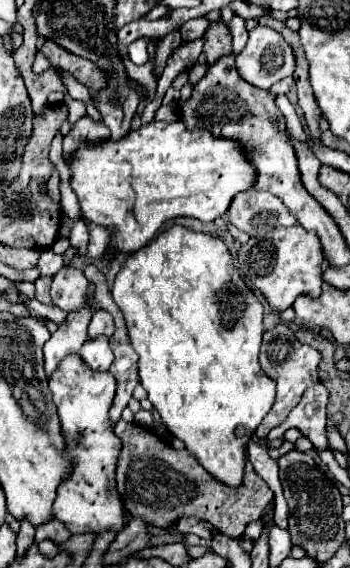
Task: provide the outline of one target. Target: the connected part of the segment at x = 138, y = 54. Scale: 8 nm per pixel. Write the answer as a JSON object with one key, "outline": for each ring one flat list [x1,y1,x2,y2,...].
{"outline":[[142,37,132,42,132,45,128,46,128,53,130,53,130,59,136,65,144,65,150,56,147,49,148,40,146,37]]}

